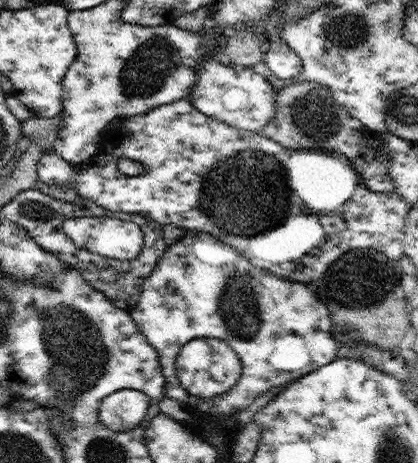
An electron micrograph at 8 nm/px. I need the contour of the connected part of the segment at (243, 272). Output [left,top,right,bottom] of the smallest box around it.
[129,230,339,416]

